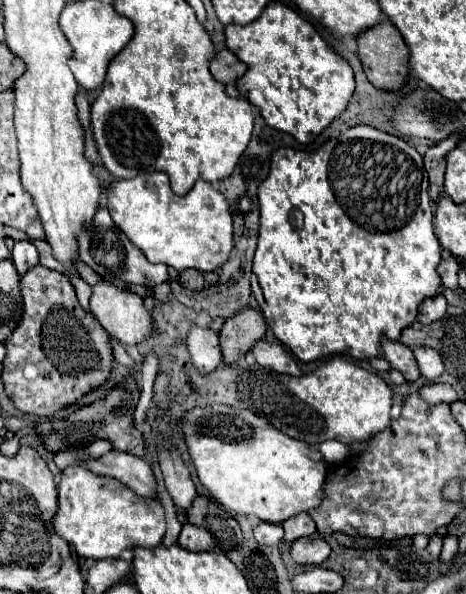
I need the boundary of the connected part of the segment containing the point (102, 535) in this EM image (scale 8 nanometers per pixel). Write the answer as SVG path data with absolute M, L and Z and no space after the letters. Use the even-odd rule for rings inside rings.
M70 466L62 472L58 512L52 526L60 538L74 546L80 558L92 560L118 558L124 550L130 552L136 546L156 548L166 532L164 508L158 502L146 502L114 478L98 476L82 466Z

